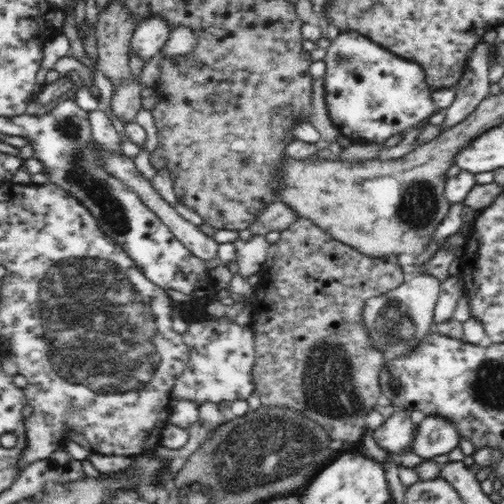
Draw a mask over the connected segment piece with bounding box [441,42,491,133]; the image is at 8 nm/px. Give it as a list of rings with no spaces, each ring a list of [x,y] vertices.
[[[480,42],[472,56],[468,56],[469,62],[465,74],[456,86],[456,97],[454,103],[444,110],[441,133],[452,129],[462,122],[466,116],[476,111],[476,108],[490,95],[489,80],[489,44]]]

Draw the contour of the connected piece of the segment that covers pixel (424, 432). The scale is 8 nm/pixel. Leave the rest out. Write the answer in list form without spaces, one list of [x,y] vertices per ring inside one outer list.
[[[425,416],[417,425],[417,432],[411,446],[420,461],[442,460],[459,443],[455,424],[441,416]]]

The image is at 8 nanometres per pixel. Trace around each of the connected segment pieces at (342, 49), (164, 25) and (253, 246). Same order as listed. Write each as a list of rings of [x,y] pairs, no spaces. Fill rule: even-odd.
[[[341,32],[331,40],[323,61],[326,63],[326,74],[323,78],[328,113],[334,127],[348,141],[352,141],[352,144],[384,143],[407,130],[423,125],[430,116],[438,112],[432,101],[433,92],[425,80],[425,71],[420,65],[398,57],[359,32]]]
[[[152,14],[135,26],[130,40],[131,50],[138,54],[144,63],[149,62],[166,44],[170,33],[168,23],[161,16]]]
[[[255,234],[248,241],[239,238],[233,243],[238,256],[236,261],[239,267],[238,273],[244,279],[248,279],[250,275],[260,271],[266,260],[267,248],[270,244],[264,234]]]

